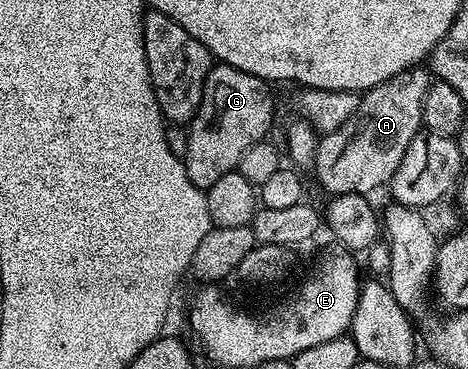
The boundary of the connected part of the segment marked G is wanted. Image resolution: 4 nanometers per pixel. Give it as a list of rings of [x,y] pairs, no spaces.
[[[217,63],[209,70],[203,87],[203,99],[193,120],[187,125],[189,138],[183,158],[187,175],[191,175],[191,183],[195,183],[195,187],[209,190],[216,181],[223,179],[223,175],[236,170],[239,159],[243,159],[243,151],[247,151],[247,147],[270,136],[269,128],[273,125],[273,97],[269,94],[269,89],[270,86],[261,77],[251,75],[247,71],[239,71],[230,65]]]

